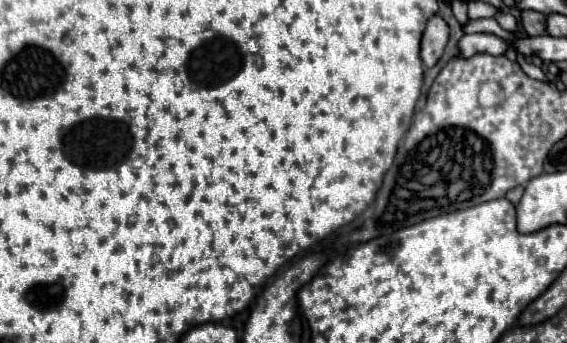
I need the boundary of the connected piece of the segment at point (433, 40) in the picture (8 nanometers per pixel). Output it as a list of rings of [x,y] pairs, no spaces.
[[[433,16],[427,22],[427,28],[423,32],[423,40],[421,40],[421,60],[427,68],[433,68],[437,64],[437,60],[441,58],[445,44],[449,40],[449,26],[443,18]]]

